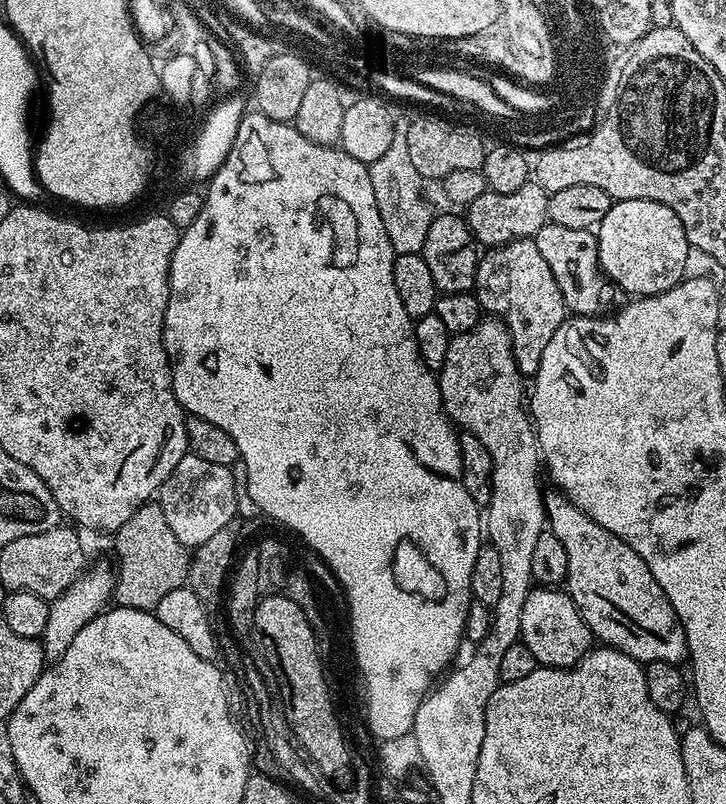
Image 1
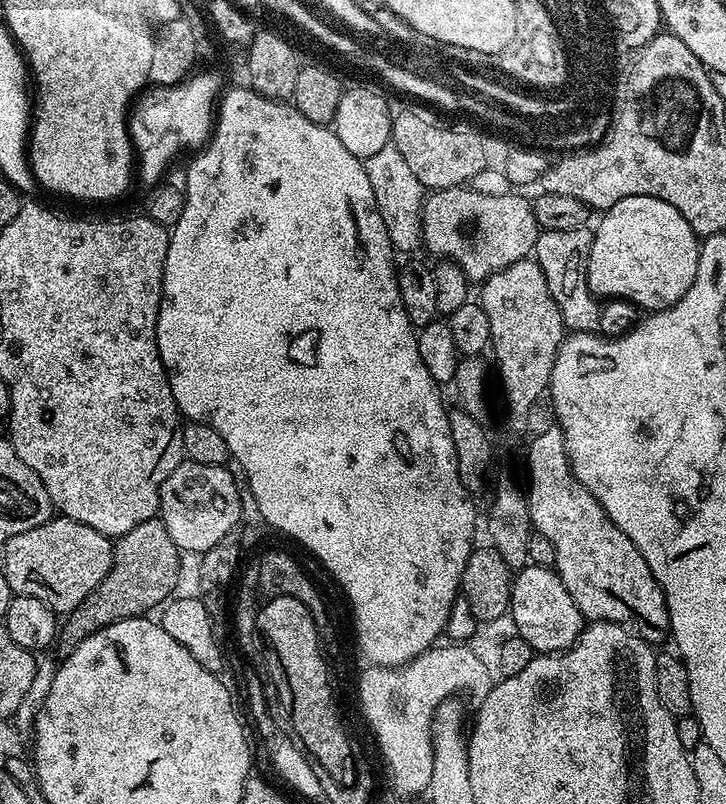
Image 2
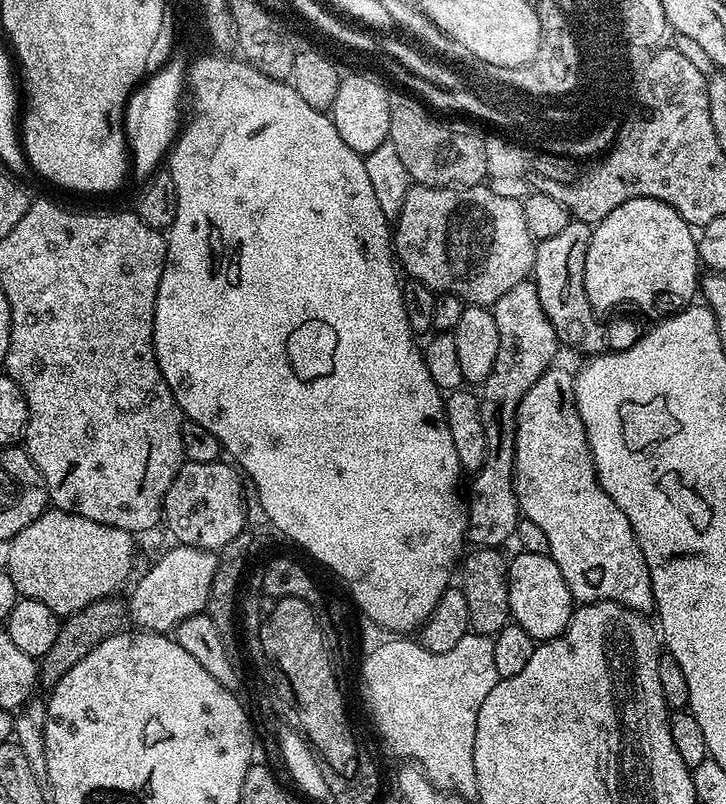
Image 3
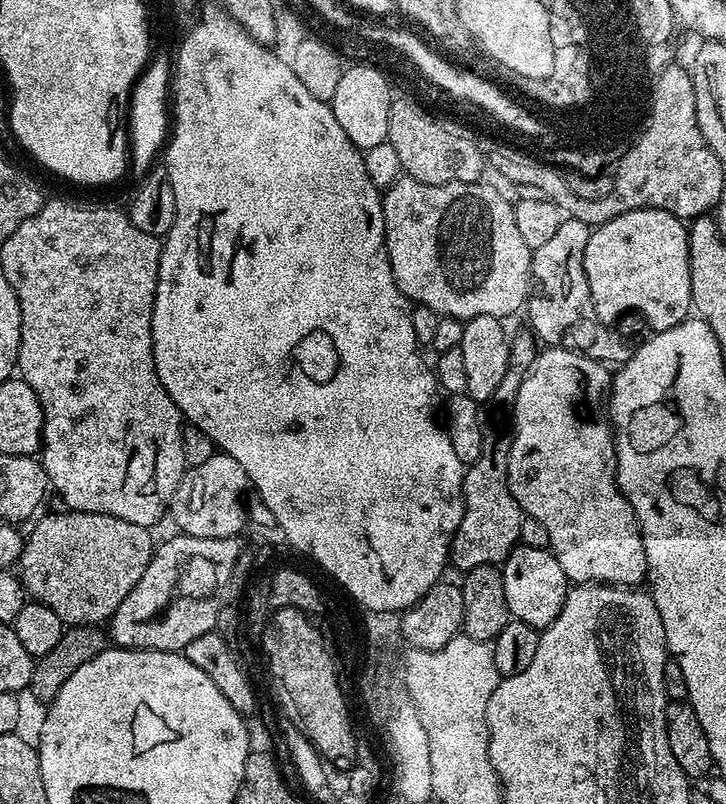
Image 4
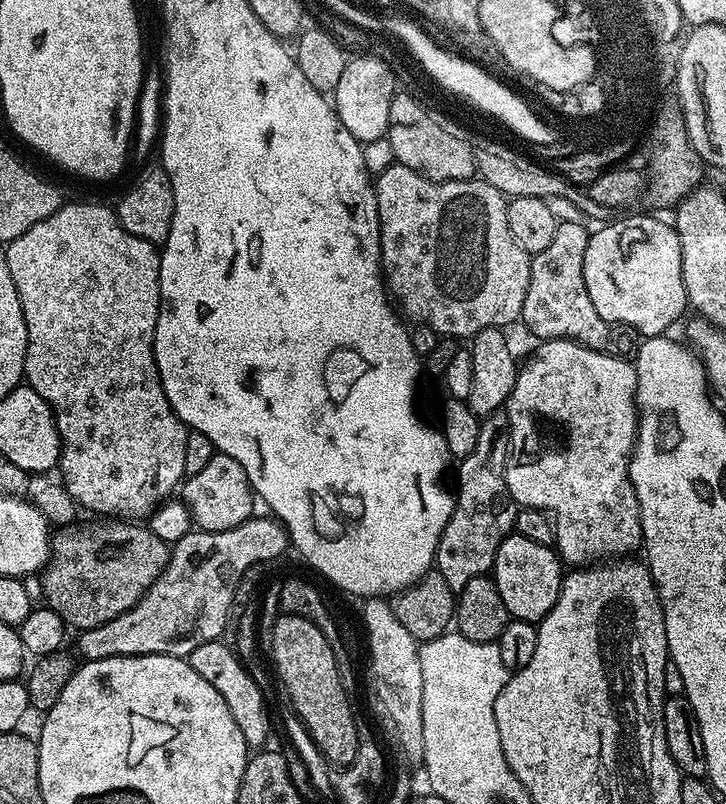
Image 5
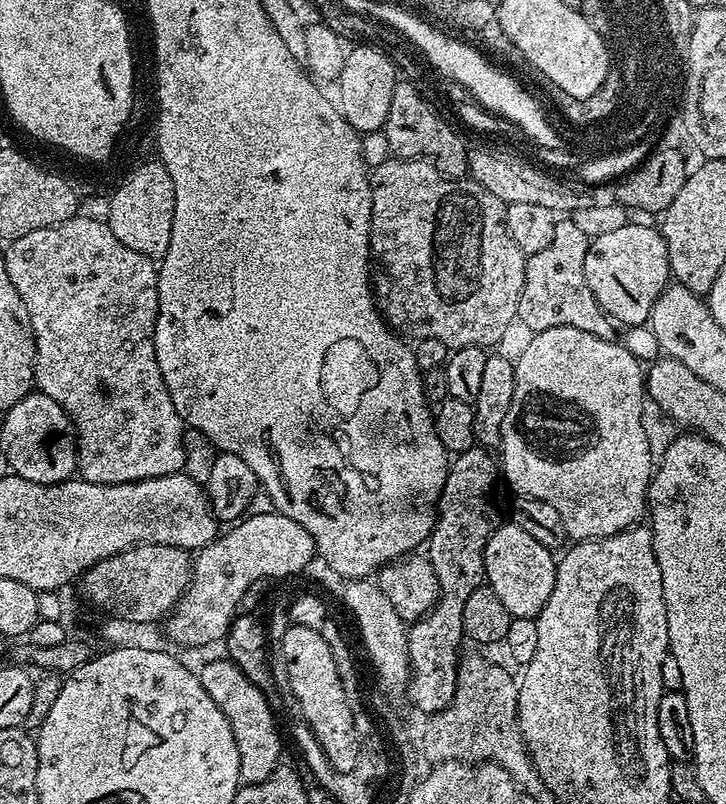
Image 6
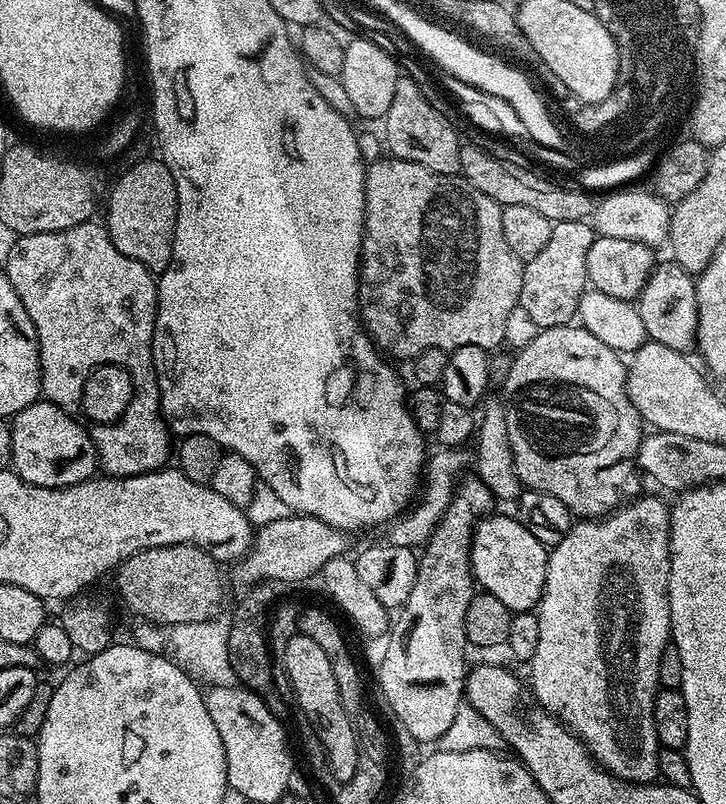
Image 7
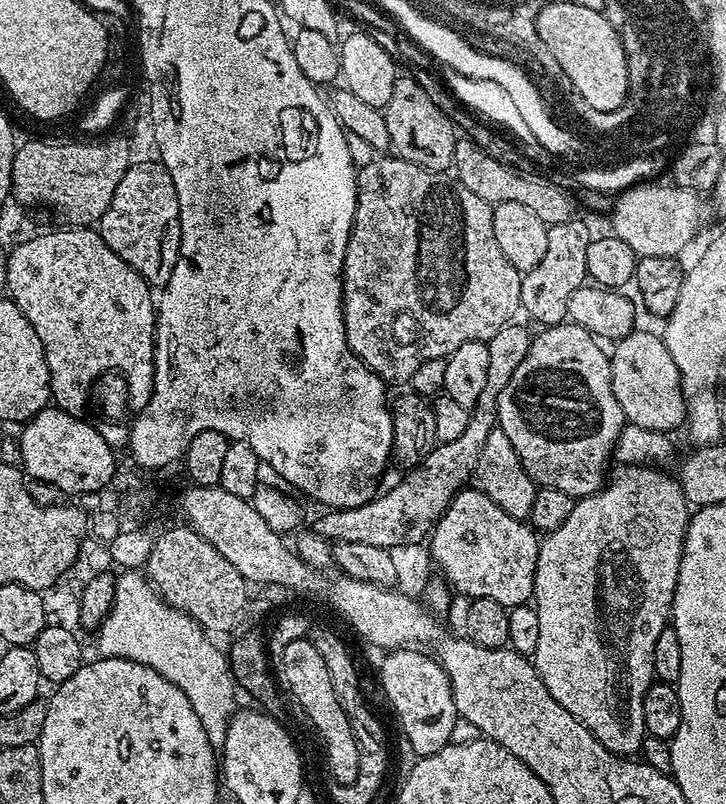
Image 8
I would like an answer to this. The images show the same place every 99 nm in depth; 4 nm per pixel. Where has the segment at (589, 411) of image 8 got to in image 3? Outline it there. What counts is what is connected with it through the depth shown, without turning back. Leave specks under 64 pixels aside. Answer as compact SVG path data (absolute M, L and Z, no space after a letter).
M553 366L526 390L522 402L516 411L516 457L514 458L514 478L512 487L516 490L516 501L520 504L523 519L535 522L546 534L550 542L548 555L562 570L566 586L573 601L580 604L594 602L618 602L631 612L648 614L656 607L650 570L646 558L636 541L634 530L614 506L610 494L602 490L596 480L596 467L588 449L588 439L584 433L582 420L576 412L574 403L574 376L564 368Z

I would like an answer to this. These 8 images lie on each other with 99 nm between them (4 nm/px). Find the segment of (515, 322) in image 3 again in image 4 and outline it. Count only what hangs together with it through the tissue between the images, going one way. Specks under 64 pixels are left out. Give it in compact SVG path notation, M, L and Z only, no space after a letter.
M531 335L511 337L506 378L498 382L498 390L494 390L490 401L492 409L489 412L487 409L487 419L483 421L482 454L478 454L476 461L464 469L464 517L456 527L450 549L451 567L456 567L460 574L487 564L503 565L513 548L520 544L520 527L526 517L514 494L510 494L508 485L512 434L506 430L506 421L511 417L518 386L522 386L529 368L536 361L537 351L537 341Z

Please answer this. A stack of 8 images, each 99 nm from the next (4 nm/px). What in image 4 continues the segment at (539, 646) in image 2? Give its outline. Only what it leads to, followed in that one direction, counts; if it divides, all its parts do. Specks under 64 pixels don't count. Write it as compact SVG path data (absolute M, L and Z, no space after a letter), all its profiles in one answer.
M520 544L505 558L502 571L509 617L526 622L526 626L534 626L538 630L552 625L566 602L570 587L570 582L562 566L558 566L558 558L554 558L552 551Z

